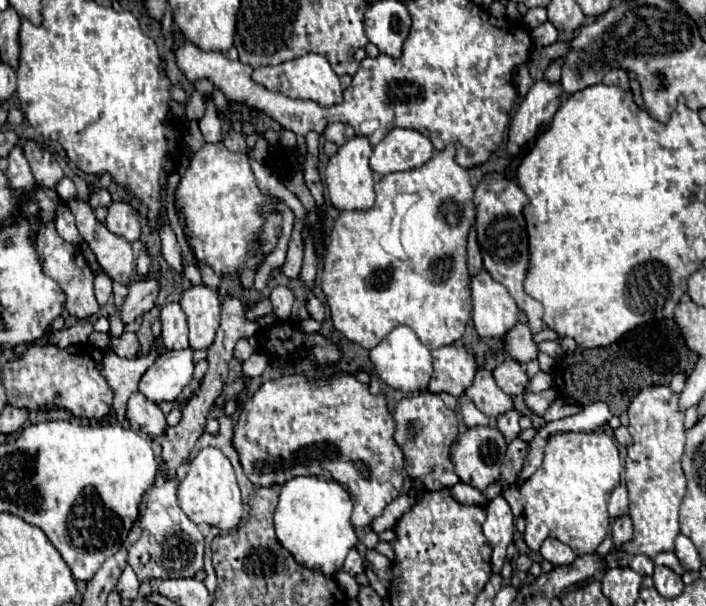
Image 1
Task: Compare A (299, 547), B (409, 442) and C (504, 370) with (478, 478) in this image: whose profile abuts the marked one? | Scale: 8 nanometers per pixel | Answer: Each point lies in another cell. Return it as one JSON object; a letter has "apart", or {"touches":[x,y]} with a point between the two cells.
{"A":"apart","B":{"touches":[453,464]},"C":"apart"}

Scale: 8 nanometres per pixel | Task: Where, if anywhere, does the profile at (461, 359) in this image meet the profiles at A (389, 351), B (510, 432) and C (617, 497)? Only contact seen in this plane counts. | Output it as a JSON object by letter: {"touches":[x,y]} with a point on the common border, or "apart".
{"A":{"touches":[432,369]},"B":"apart","C":"apart"}

